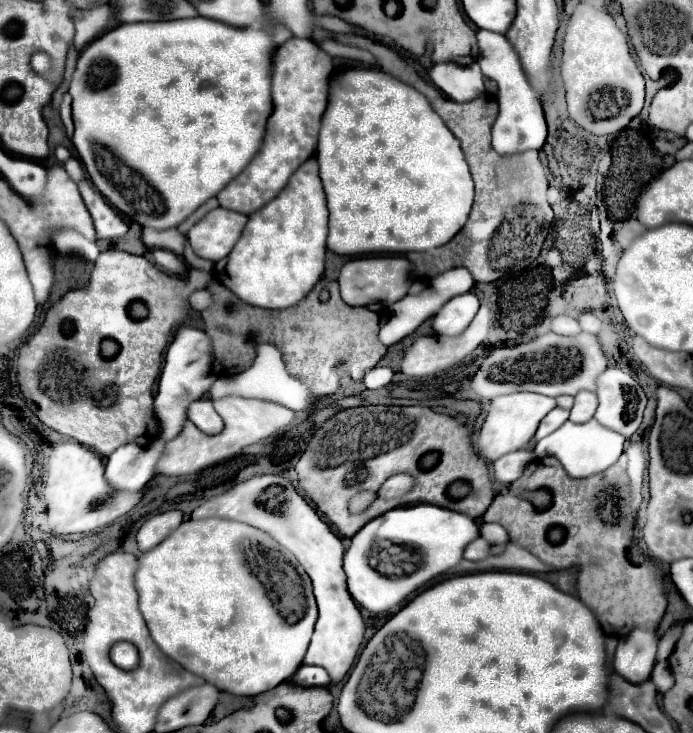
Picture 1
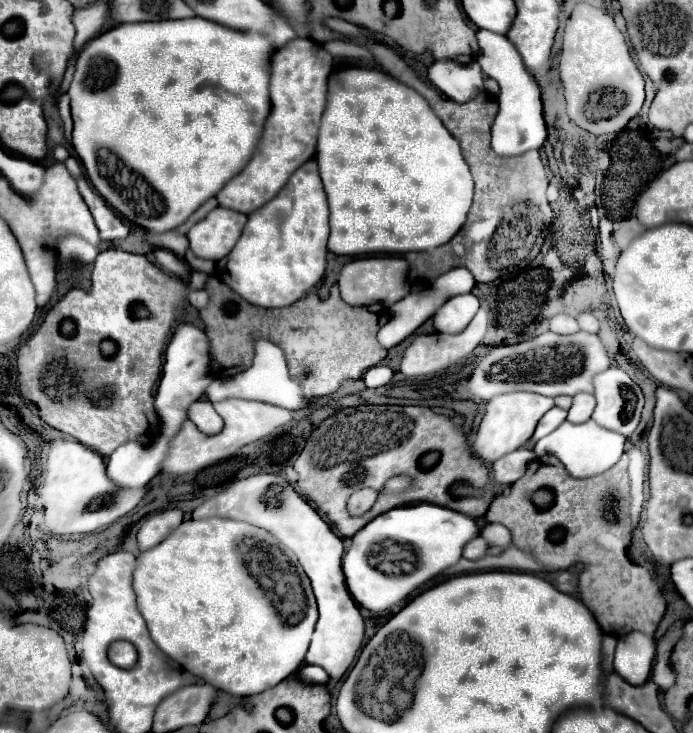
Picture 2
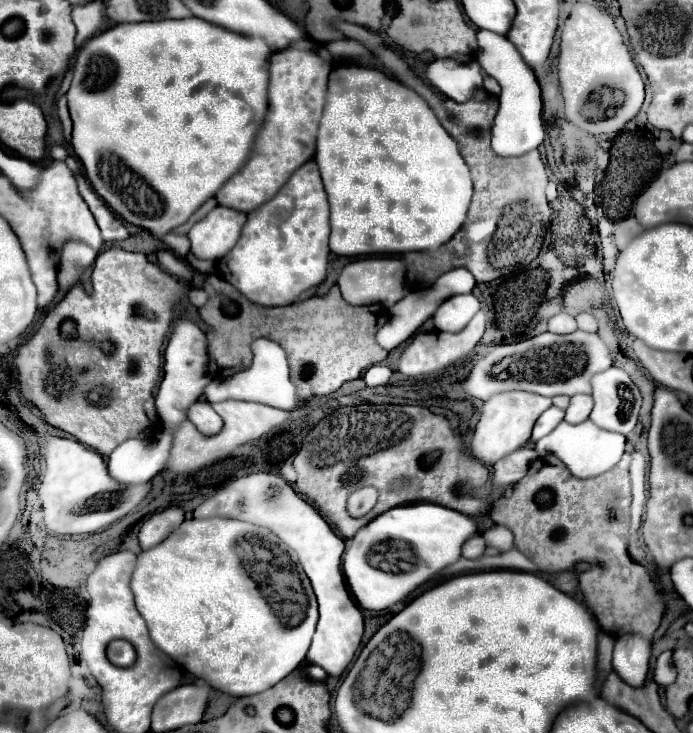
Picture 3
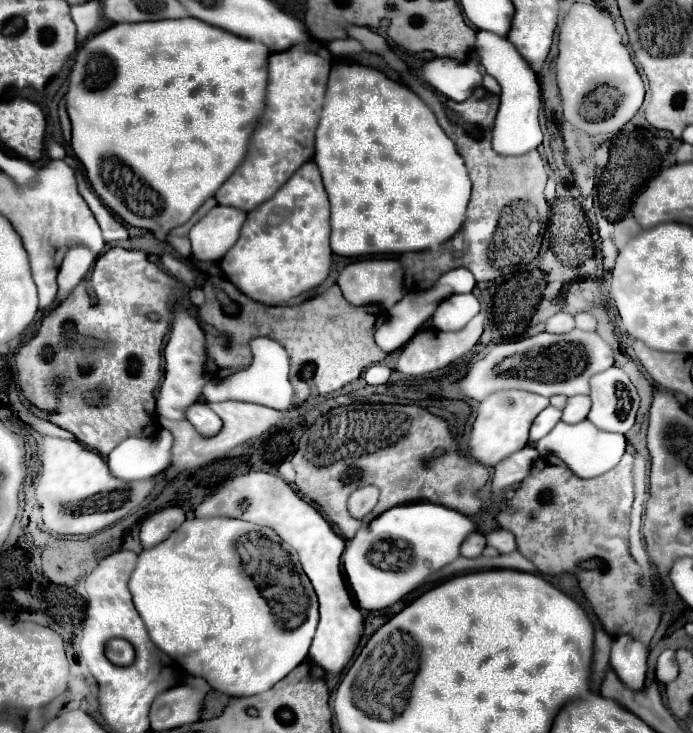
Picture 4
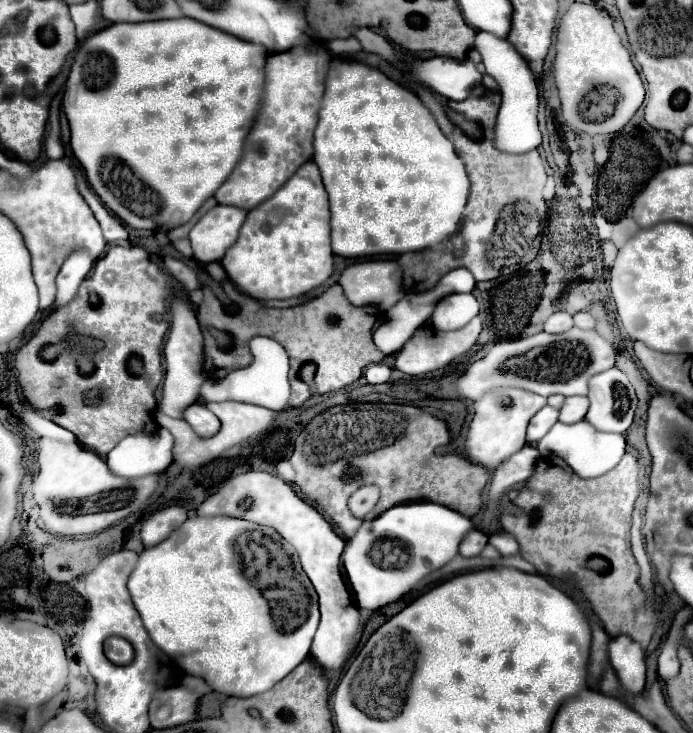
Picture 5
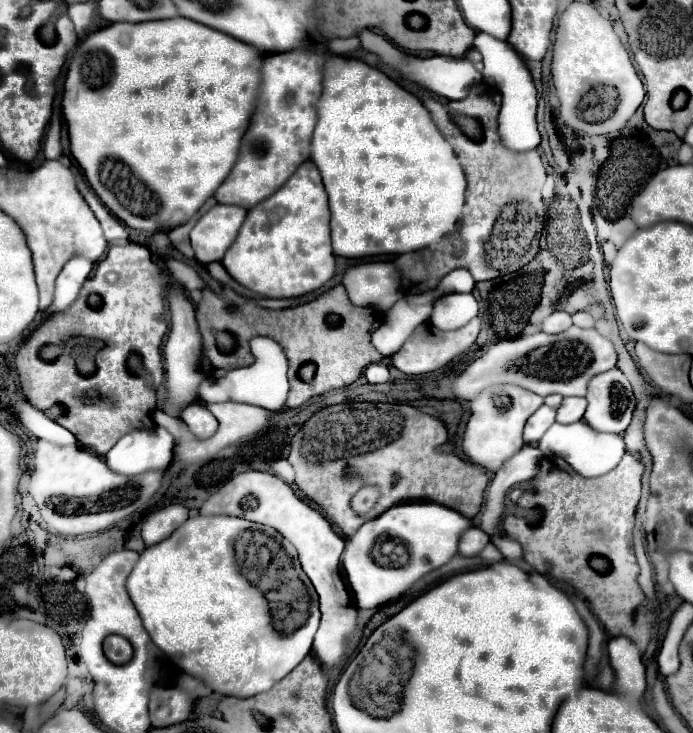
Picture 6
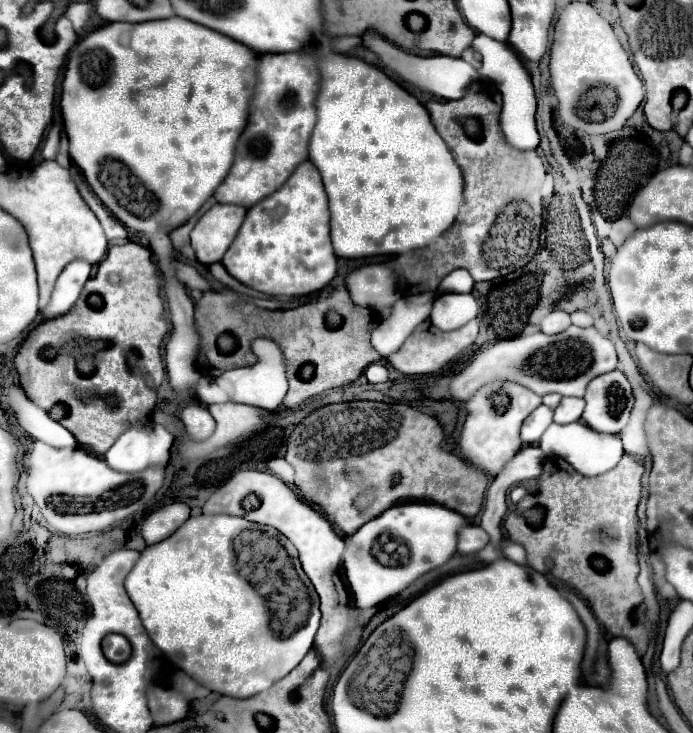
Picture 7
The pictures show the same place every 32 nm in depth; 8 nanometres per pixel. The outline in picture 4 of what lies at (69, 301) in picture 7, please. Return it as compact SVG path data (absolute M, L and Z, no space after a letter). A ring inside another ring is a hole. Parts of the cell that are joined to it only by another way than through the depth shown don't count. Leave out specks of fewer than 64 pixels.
M70 246L58 272L58 292L62 296L70 294L72 288L84 278L94 260L96 256L86 246Z

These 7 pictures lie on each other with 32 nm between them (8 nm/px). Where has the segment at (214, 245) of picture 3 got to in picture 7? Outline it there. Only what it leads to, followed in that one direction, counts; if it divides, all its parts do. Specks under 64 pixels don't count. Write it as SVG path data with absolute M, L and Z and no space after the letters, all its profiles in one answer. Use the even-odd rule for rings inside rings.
M214 204L194 226L190 240L198 262L220 262L228 244L236 238L240 224L246 216L246 208L234 204Z

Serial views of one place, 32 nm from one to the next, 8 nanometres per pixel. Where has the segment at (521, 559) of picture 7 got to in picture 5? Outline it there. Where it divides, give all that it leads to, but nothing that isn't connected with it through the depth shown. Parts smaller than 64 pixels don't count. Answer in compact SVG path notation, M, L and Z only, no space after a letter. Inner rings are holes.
M494 532L494 534L490 534L488 544L492 544L494 548L498 548L498 552L500 552L502 556L518 554L518 542L516 542L514 536L508 534L508 532Z

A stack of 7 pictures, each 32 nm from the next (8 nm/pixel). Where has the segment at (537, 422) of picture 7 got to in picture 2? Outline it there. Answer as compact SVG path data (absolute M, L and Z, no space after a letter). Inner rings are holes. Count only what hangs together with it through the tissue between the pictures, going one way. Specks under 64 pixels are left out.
M552 408L552 410L548 410L548 412L542 416L542 420L538 422L538 428L536 428L536 432L534 432L530 444L538 442L540 438L544 438L544 436L550 434L552 430L556 430L556 428L566 420L566 416L568 416L568 410L562 410L562 408Z

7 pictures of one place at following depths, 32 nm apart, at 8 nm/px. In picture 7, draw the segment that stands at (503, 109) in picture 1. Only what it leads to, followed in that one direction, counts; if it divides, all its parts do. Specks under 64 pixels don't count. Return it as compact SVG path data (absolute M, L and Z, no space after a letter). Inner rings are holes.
M478 34L472 42L472 48L476 52L482 54L482 68L480 74L490 78L500 94L502 94L502 112L500 112L500 130L502 136L506 140L506 144L510 144L516 150L534 150L540 144L540 134L536 130L536 92L534 92L534 84L532 78L528 74L528 70L524 68L522 60L516 56L516 52L506 44L506 42L498 42L490 36Z

